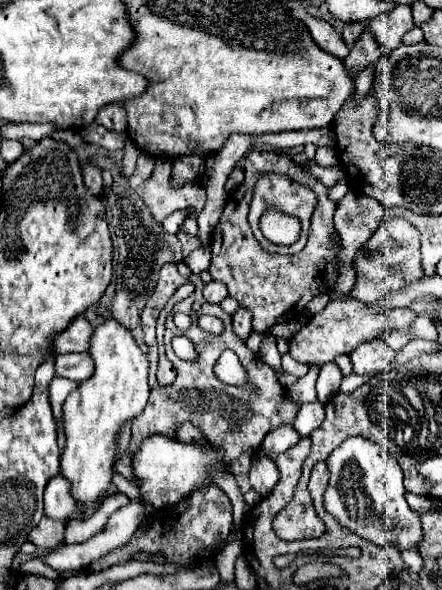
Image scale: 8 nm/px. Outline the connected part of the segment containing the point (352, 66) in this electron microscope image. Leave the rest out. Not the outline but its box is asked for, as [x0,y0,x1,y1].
[343,32,379,78]

